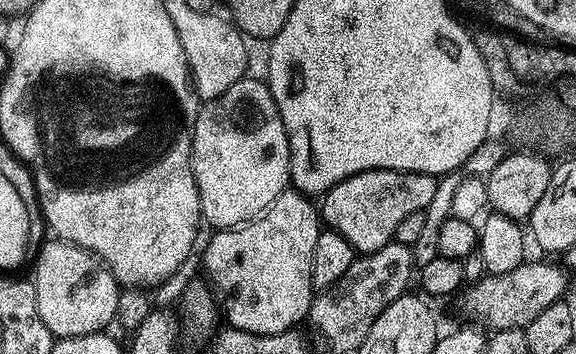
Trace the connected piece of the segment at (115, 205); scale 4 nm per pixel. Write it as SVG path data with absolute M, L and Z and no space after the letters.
M182 141L166 160L158 167L152 168L146 176L135 183L94 195L66 192L56 188L47 176L40 174L35 182L35 199L38 211L43 211L43 220L52 228L58 239L66 240L92 252L99 257L110 270L115 281L124 289L151 290L154 284L163 284L183 263L195 244L201 229L199 211L199 191L195 185L195 175L191 169L191 144Z

